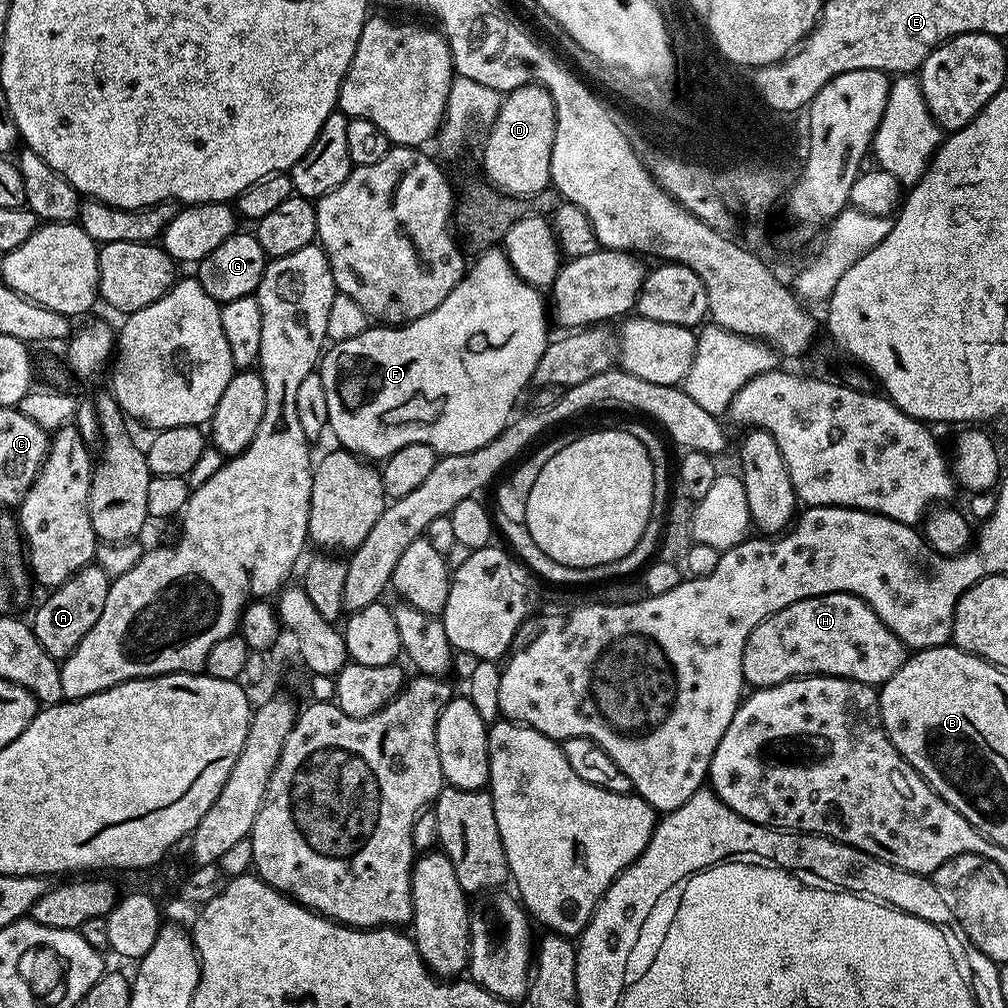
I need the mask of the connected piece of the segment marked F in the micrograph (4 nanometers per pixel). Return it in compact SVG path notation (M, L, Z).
M495 246L489 248L487 251L481 251L476 257L478 257L477 260L474 261L473 264L471 261L470 267L467 271L465 271L464 277L458 282L458 286L454 286L454 290L450 290L450 294L446 294L446 298L442 298L442 302L438 302L438 306L434 306L434 310L430 310L430 314L426 314L422 318L412 320L408 324L401 324L399 326L369 326L362 334L358 334L358 338L346 338L345 340L335 341L335 343L333 343L331 347L329 347L327 351L321 355L320 363L318 365L318 375L320 377L320 381L322 382L322 390L326 390L326 414L328 415L328 428L330 429L330 432L333 432L333 434L336 435L336 440L340 443L337 445L339 445L343 451L353 452L355 456L361 457L368 462L383 462L388 459L390 454L394 454L402 446L414 446L415 444L425 444L426 446L430 446L440 456L468 454L471 451L478 450L479 447L486 446L487 443L493 442L494 438L498 438L498 436L502 434L504 428L507 427L513 419L514 413L516 412L514 411L516 408L516 399L523 394L524 387L529 387L529 385L532 384L532 375L538 366L538 358L542 358L542 354L548 345L550 339L550 333L548 333L548 320L550 324L550 312L546 307L545 297L544 300L540 297L543 296L541 289L530 286L525 282L525 280L518 278L518 274L510 266L507 254L505 254L505 252L499 247Z

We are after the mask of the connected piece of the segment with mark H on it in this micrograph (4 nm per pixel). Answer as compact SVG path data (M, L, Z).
M845 592L811 596L766 618L750 634L742 654L745 685L769 688L795 676L837 676L882 686L904 665L906 649L862 598Z

